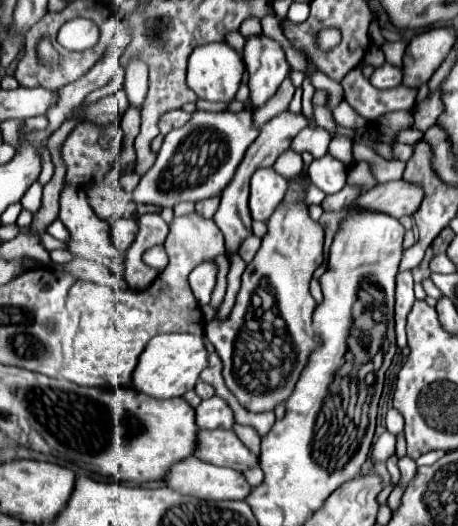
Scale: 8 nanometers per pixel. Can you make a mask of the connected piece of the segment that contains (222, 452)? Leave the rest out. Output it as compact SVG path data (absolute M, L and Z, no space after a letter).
M201 431L199 435L199 445L197 445L197 457L221 465L221 467L231 467L235 471L247 471L251 467L259 467L259 457L249 451L241 439L235 435L235 431Z

